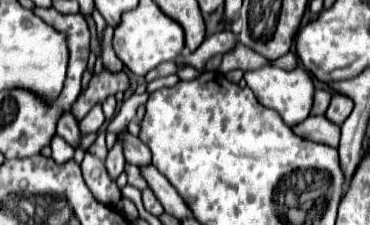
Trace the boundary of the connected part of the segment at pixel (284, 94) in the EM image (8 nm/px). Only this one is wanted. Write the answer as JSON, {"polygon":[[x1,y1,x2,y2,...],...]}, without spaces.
{"polygon":[[264,65,254,71,244,71,244,81,254,91,258,103,268,109,278,111,286,125,292,127,310,115,310,105,312,105,312,97,314,97,314,83,312,83,310,73,304,67,284,71,274,65]]}

